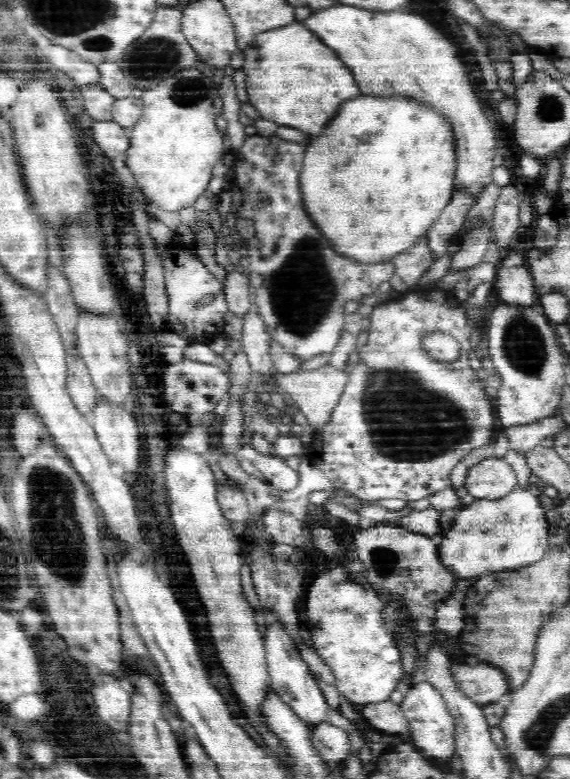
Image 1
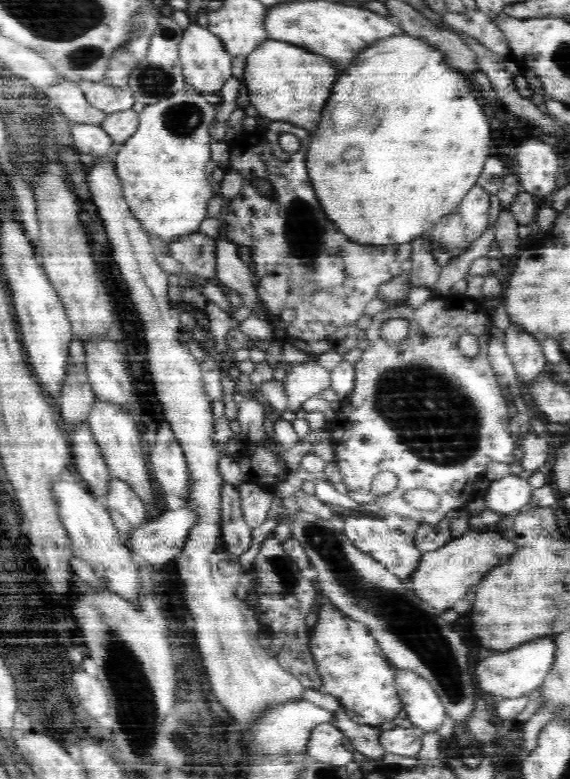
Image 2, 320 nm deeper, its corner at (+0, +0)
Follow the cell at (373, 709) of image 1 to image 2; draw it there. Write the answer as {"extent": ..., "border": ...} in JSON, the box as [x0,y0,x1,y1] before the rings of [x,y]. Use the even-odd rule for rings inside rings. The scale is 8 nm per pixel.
{"extent":[380,728,425,757],"border":[[[392,728],[380,734],[380,743],[385,752],[392,752],[402,756],[414,757],[420,751],[422,736],[425,734],[420,728]]]}

